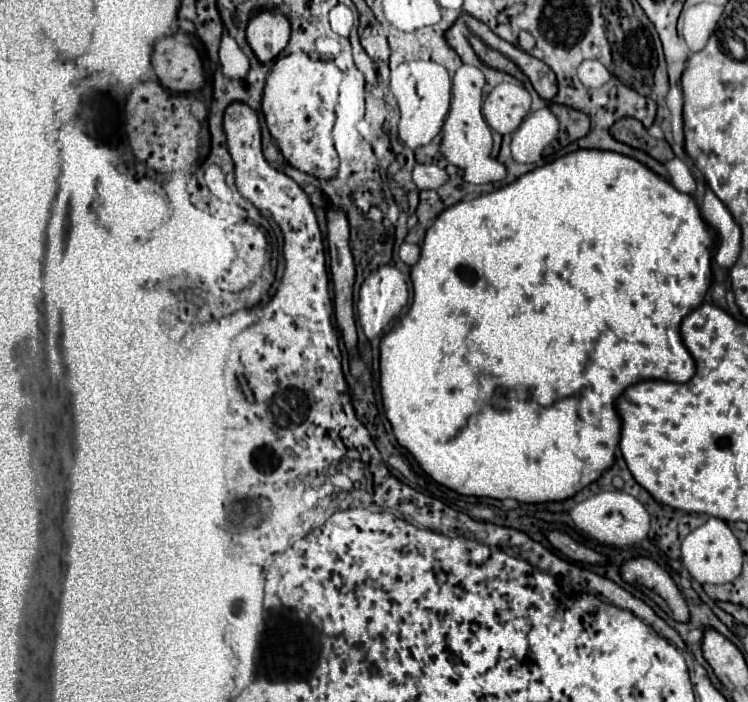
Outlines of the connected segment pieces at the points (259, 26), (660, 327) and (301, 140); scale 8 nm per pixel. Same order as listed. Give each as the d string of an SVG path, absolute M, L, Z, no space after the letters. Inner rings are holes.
M277 7L255 11L247 23L247 41L259 61L271 61L277 57L285 49L289 35L289 17Z
M579 149L567 153L543 167L525 173L507 187L447 207L445 213L441 213L441 217L437 217L437 221L427 229L425 249L421 247L421 259L411 269L411 281L415 293L413 305L409 313L403 317L401 327L391 329L381 339L383 407L399 445L405 447L415 457L415 461L433 481L461 495L515 499L519 503L547 503L547 501L571 499L575 493L597 481L615 463L615 449L619 447L621 441L621 417L615 409L615 401L619 399L619 395L629 385L645 379L689 383L691 377L695 375L695 361L687 351L687 347L683 345L679 325L685 315L689 315L693 309L697 309L703 303L703 297L711 283L713 247L713 236L707 229L707 223L703 221L697 203L693 201L691 195L677 191L671 183L655 175L639 161L613 151ZM565 365L575 365L575 367L571 367L571 373L567 371L565 375ZM471 367L477 369L477 373L473 373ZM491 405L507 407L507 411L497 413L497 409L493 409Z
M303 51L277 57L265 77L261 111L271 137L289 165L317 179L333 179L339 169L339 159L331 137L339 83L341 71L335 65L325 59L313 59Z

